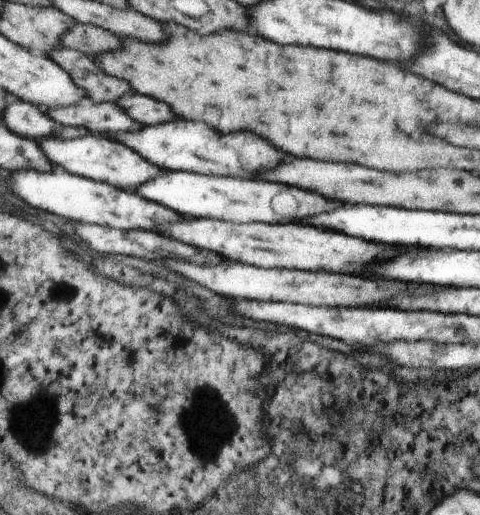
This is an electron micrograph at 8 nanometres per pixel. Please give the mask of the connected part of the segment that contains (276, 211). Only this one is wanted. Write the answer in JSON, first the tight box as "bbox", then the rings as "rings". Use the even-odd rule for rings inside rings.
{"bbox":[136,170,334,224],"rings":[[[165,170],[162,176],[138,186],[136,193],[142,198],[158,202],[180,215],[233,223],[282,222],[282,224],[286,224],[294,218],[304,218],[304,216],[334,208],[334,202],[328,202],[320,194],[314,194],[308,190],[298,190],[298,188],[286,186],[286,184],[268,182],[258,178],[242,180],[242,178],[229,176],[192,174],[192,172],[182,172],[182,170]]]}

